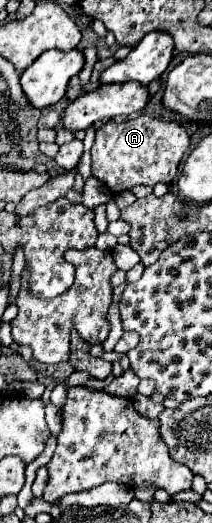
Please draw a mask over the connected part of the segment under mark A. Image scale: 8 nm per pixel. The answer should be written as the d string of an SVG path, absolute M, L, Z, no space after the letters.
M148 114L134 118L114 118L96 130L96 140L91 148L92 175L107 185L112 193L132 190L137 185L154 186L158 182L170 184L178 174L182 156L188 150L188 132L172 118Z

